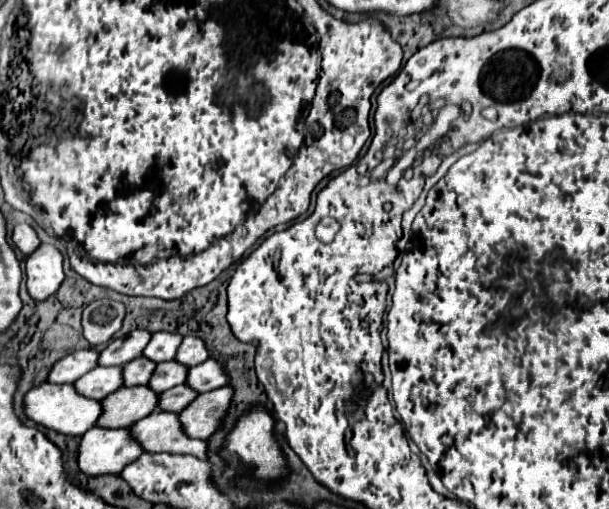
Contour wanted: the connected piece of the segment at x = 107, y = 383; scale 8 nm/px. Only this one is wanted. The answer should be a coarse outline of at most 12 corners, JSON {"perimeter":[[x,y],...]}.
{"perimeter":[[95,367],[73,385],[101,401],[123,387],[123,367]]}

